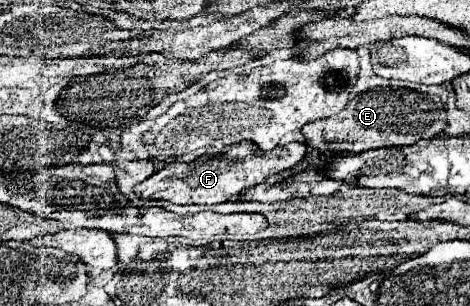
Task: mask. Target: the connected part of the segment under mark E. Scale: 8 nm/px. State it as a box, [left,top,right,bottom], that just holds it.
[300,88,446,154]

